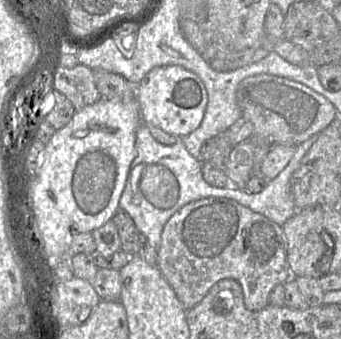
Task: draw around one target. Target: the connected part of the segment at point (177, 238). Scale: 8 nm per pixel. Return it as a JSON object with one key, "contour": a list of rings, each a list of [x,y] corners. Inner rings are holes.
{"contour":[[[225,197],[189,202],[169,218],[157,249],[157,267],[185,310],[196,306],[218,281],[230,278],[241,285],[245,307],[258,311],[269,305],[272,289],[292,277],[283,226]]]}

